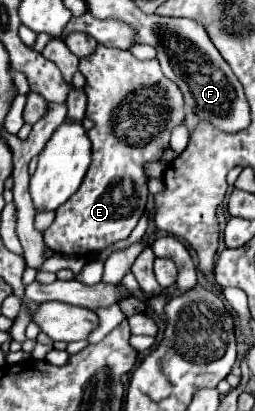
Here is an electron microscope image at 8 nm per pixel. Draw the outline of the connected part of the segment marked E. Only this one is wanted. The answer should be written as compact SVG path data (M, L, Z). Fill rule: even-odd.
M98 46L92 56L80 60L80 72L86 76L84 92L88 96L86 118L94 122L94 128L88 132L92 142L92 164L82 180L82 186L66 204L56 210L56 218L50 228L44 232L46 246L52 252L66 256L86 256L96 254L110 246L112 242L124 240L130 236L140 216L144 214L144 206L148 200L146 174L142 164L148 160L158 160L162 148L168 146L170 130L184 120L184 100L180 88L168 80L158 60L138 60L126 50L112 50L106 46Z

